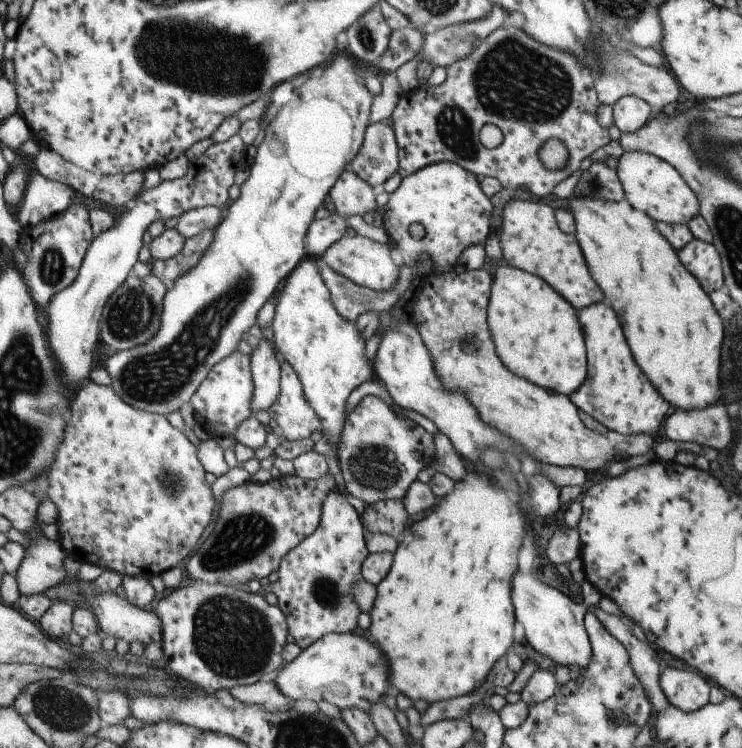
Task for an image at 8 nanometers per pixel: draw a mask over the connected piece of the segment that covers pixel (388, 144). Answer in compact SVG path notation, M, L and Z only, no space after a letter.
M381 121L376 124L368 124L362 135L361 147L349 163L352 172L360 180L363 180L369 187L379 190L388 178L398 172L398 149L392 128Z

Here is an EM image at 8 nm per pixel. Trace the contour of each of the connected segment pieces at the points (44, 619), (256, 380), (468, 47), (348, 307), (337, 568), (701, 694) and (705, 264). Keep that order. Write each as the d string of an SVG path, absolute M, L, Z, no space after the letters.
M55 600L41 614L36 622L40 630L51 638L68 636L72 632L74 605L67 601Z
M262 338L250 356L250 376L252 396L250 412L265 411L275 401L279 391L279 363L273 356L272 344Z
M492 4L492 12L482 20L441 28L424 36L421 61L433 67L447 67L466 58L501 22L508 17L501 8Z
M317 261L317 270L322 275L322 282L329 292L335 311L350 322L354 322L359 315L366 311L379 313L389 311L402 296L415 274L414 267L403 265L394 290L380 292L354 284L350 279L334 272L321 261Z
M332 489L323 500L317 529L297 546L291 548L279 562L277 580L267 587L277 597L277 607L285 618L288 634L300 649L305 649L323 635L353 632L360 613L351 597L350 586L361 580L360 567L368 556L362 536L362 524L353 506L347 502L345 490Z
M665 668L658 682L668 704L682 712L691 713L708 704L710 685L699 672L687 668Z
M692 239L676 251L679 262L697 278L699 286L709 294L723 290L724 279L718 253L711 243Z

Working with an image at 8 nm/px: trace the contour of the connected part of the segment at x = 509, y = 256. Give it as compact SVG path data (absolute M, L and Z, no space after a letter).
M519 200L510 201L502 211L499 227L501 227L501 234L497 234L497 237L503 255L502 263L541 278L541 280L547 282L550 288L553 288L560 296L563 296L575 310L581 310L581 308L585 308L589 304L595 304L595 302L603 300L601 290L597 288L597 284L589 276L589 270L587 270L585 260L583 260L583 254L581 254L581 250L579 250L579 246L575 242L575 236L563 234L557 228L553 210L547 204Z

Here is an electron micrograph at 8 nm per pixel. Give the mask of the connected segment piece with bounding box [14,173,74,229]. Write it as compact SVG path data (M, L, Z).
M35 173L28 176L23 199L14 212L21 229L34 226L44 219L66 210L74 198L73 190L58 181L46 180Z

